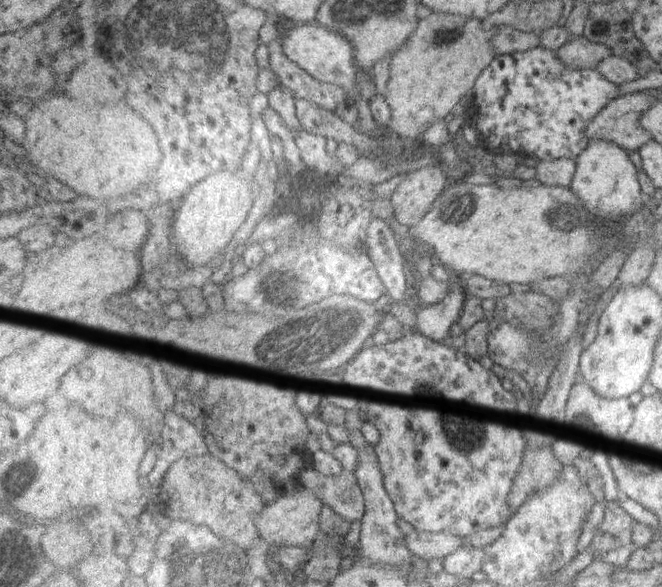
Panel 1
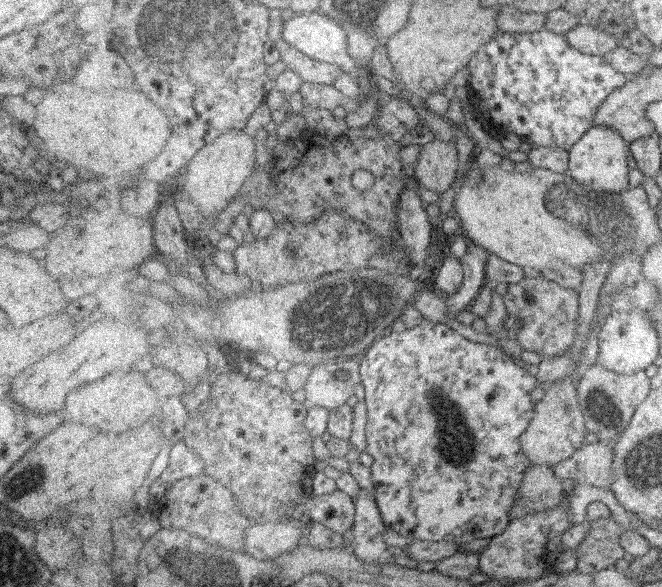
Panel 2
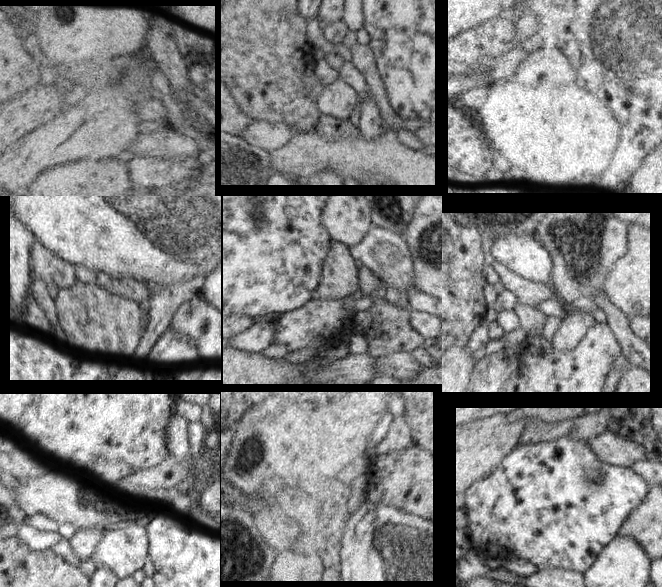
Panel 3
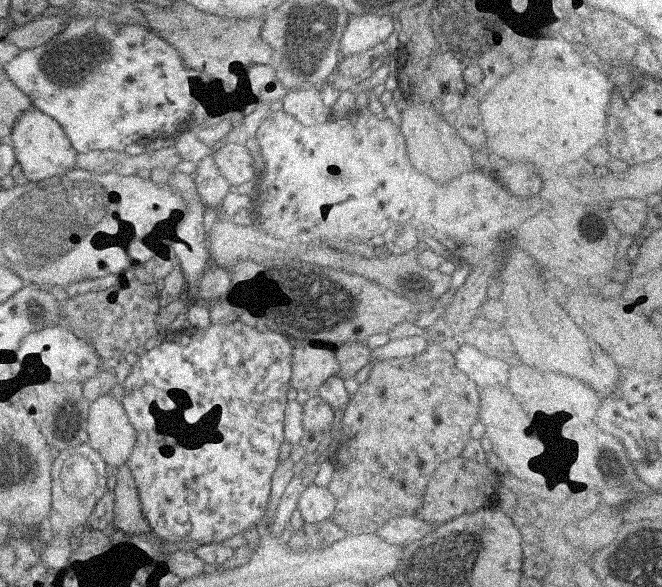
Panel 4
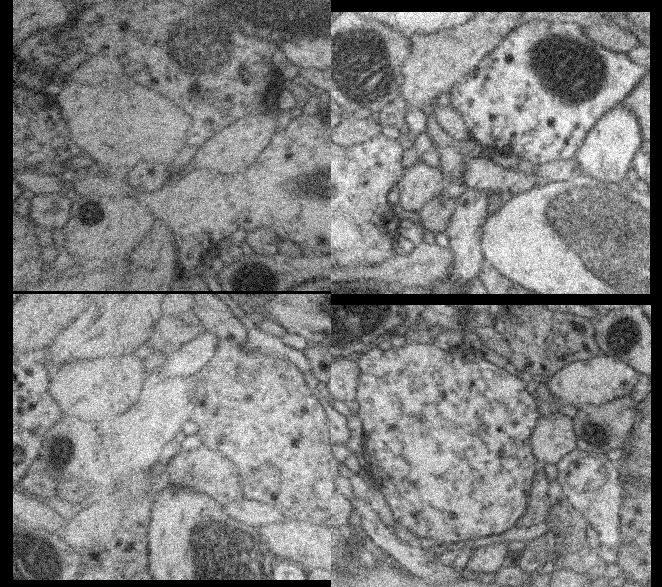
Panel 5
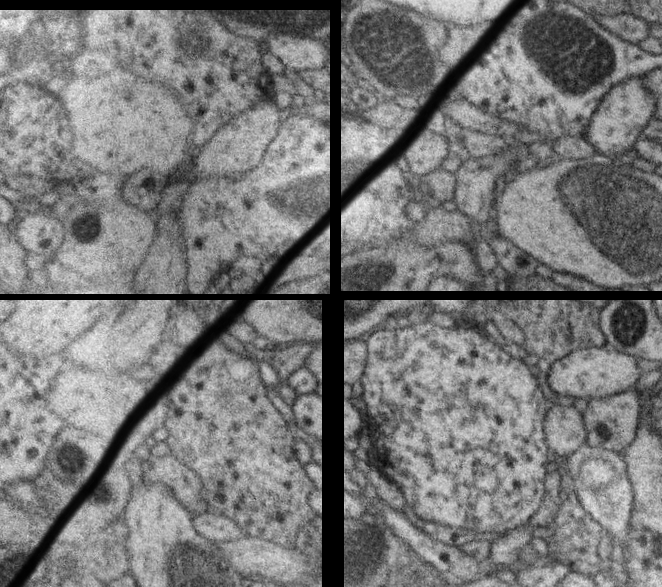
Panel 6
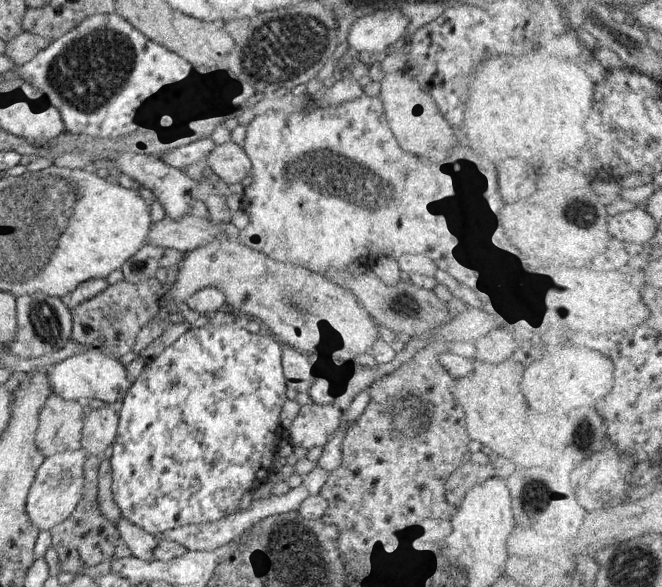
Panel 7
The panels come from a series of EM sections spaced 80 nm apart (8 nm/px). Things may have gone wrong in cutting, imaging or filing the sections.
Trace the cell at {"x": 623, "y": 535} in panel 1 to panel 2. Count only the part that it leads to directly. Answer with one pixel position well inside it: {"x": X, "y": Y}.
{"x": 601, "y": 550}

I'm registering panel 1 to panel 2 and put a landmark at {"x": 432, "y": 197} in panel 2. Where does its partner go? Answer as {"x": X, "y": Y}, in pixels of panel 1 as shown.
{"x": 409, "y": 226}

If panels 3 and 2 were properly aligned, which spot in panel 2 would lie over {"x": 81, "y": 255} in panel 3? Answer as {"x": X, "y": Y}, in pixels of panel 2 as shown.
{"x": 530, "y": 260}

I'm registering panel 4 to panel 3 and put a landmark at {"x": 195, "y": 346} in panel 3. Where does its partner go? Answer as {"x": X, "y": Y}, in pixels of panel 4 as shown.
{"x": 19, "y": 330}

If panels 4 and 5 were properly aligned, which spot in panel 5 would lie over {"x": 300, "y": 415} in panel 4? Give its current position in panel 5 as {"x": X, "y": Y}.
{"x": 347, "y": 425}

